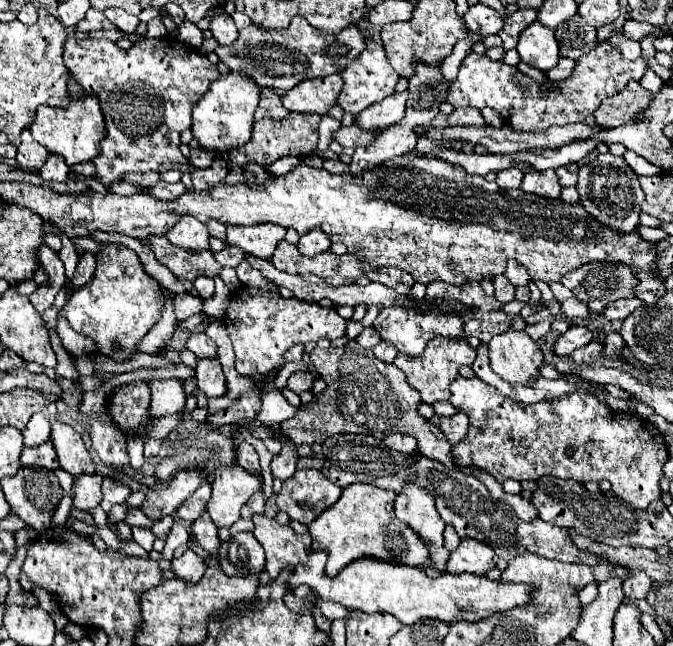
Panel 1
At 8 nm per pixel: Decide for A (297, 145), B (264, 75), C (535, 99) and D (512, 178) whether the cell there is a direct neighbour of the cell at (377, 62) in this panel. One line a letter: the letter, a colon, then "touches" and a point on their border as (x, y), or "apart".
A: apart
B: touches (356, 57)
C: apart
D: apart

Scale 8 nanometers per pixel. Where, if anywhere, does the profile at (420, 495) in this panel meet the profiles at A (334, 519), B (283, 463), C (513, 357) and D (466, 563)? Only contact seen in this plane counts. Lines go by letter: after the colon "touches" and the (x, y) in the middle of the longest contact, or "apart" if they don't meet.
A: touches (413, 530)
B: apart
C: apart
D: touches (447, 562)

